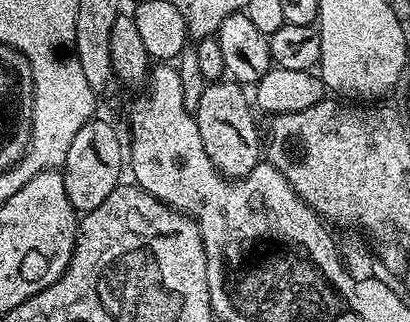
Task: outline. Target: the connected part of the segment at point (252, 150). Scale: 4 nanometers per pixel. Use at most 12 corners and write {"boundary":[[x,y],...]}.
{"boundary":[[207,82],[193,112],[227,177],[252,173],[264,143],[247,88]]}

